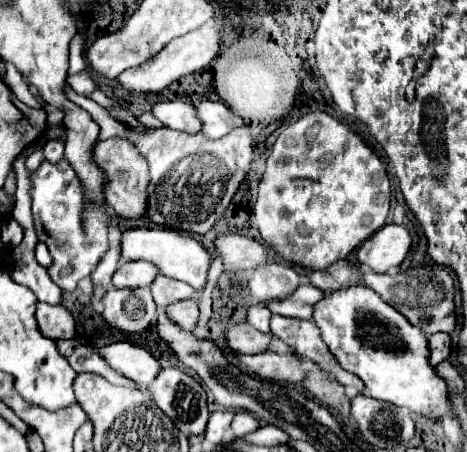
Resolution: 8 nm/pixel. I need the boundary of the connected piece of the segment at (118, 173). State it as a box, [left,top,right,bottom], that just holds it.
[93,139,149,219]

